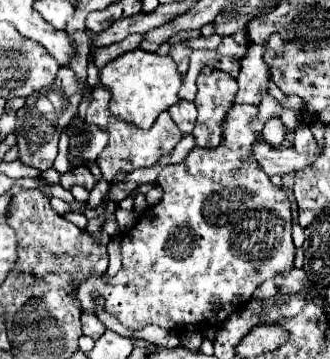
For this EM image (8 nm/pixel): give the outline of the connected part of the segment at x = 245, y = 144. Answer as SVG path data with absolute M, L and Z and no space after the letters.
M233 105L227 113L225 119L225 129L223 129L223 143L215 149L201 149L195 147L187 159L179 165L171 165L165 167L159 177L157 183L163 187L163 199L159 203L159 207L153 207L153 215L151 213L143 213L143 217L137 221L137 225L127 231L121 239L121 257L123 257L123 267L121 271L113 277L113 279L101 279L101 277L89 277L81 282L77 292L77 297L81 301L83 311L93 313L93 303L91 303L91 295L97 293L99 297L105 299L105 311L111 313L113 317L117 317L125 327L129 329L143 329L145 325L159 325L165 329L183 329L183 327L219 327L237 307L245 305L253 291L265 281L271 279L283 271L291 271L293 269L293 257L295 257L295 245L291 239L291 209L289 209L289 199L285 195L285 191L281 191L279 187L275 187L269 177L265 175L265 171L255 163L255 159L251 159L251 147L253 143L257 143L259 133L251 127L251 121L257 119L259 107L251 107L251 105Z

